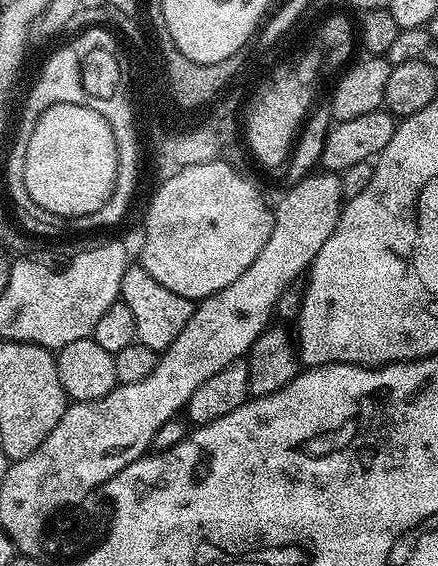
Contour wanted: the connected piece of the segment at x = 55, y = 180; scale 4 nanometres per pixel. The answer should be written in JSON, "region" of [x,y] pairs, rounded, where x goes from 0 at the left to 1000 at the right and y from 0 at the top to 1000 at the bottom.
{"region":[[[130,182],[112,189],[112,196],[96,200],[75,224],[53,290],[57,330],[66,345],[75,345],[75,359],[84,359],[84,366],[103,366],[119,385],[174,387],[221,375],[265,339],[263,311],[269,293],[267,253],[244,212],[196,182]]]}

